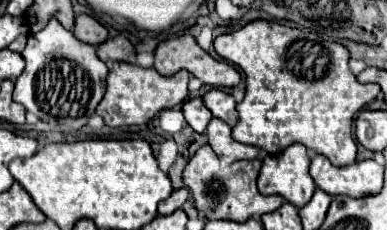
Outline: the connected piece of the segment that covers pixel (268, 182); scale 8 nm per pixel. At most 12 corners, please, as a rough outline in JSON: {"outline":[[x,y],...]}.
{"outline":[[302,143],[266,153],[258,175],[264,195],[300,209],[316,191]]}

